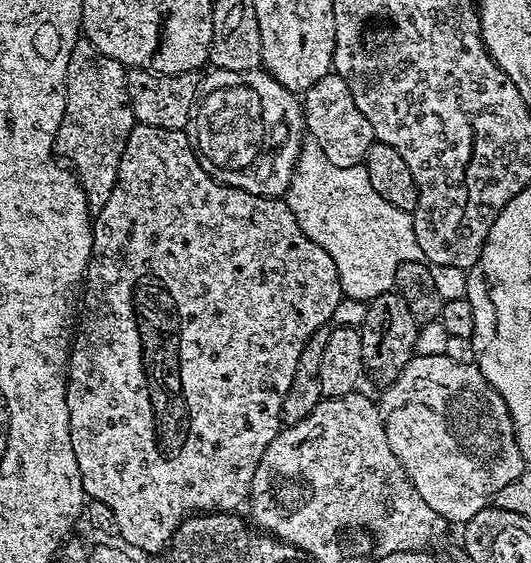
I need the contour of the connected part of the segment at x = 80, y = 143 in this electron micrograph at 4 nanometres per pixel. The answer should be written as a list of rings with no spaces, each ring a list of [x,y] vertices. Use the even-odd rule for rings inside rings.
[[[85,38],[79,39],[68,58],[66,109],[56,144],[61,155],[63,152],[70,159],[69,167],[77,176],[86,201],[94,210],[102,208],[110,196],[94,198],[92,190],[96,190],[96,184],[98,192],[106,190],[104,180],[108,178],[108,162],[110,158],[114,158],[115,166],[120,166],[128,134],[136,123],[126,89],[127,71],[126,65],[116,62],[116,58],[100,54],[100,50],[96,50],[96,46],[92,46]]]

